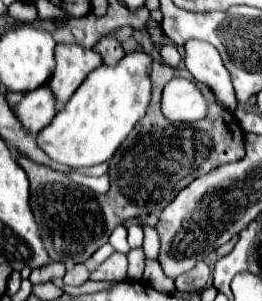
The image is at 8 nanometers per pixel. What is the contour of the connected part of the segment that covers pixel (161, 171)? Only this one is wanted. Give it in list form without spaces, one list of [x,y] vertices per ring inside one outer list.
[[[164,63],[152,65],[152,105],[148,115],[128,135],[126,145],[120,147],[120,151],[116,151],[112,157],[112,183],[106,195],[94,193],[82,185],[74,185],[68,175],[40,165],[28,159],[24,153],[18,153],[16,161],[30,179],[30,207],[52,261],[88,261],[96,249],[108,243],[108,237],[116,225],[122,225],[134,217],[146,217],[154,211],[158,215],[180,189],[190,185],[190,181],[206,175],[218,165],[234,163],[246,155],[244,131],[234,113],[224,107],[212,107],[210,115],[196,123],[170,123],[164,119],[160,109],[162,89],[174,77],[192,79],[186,69]]]

